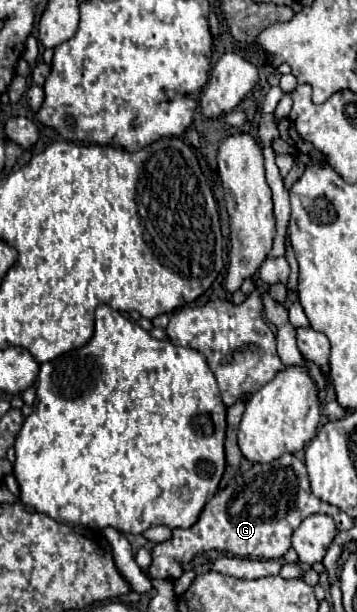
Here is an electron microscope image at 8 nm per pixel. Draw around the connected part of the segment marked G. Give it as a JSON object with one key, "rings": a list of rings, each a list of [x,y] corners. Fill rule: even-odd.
{"rings":[[[282,455],[274,463],[252,465],[240,483],[228,483],[202,509],[198,521],[188,529],[174,529],[172,539],[154,547],[150,575],[154,579],[178,579],[182,563],[194,555],[216,549],[238,557],[282,559],[290,549],[292,531],[310,515],[326,513],[324,503],[310,491],[306,465],[296,455]]]}

